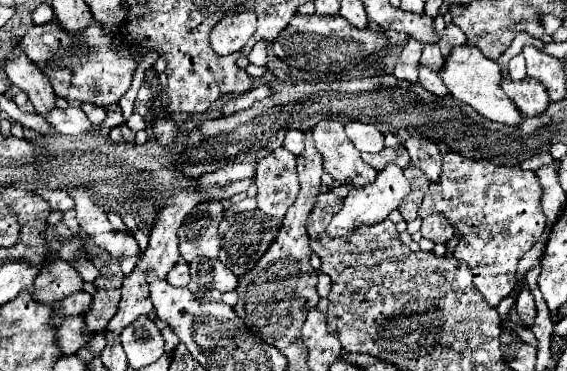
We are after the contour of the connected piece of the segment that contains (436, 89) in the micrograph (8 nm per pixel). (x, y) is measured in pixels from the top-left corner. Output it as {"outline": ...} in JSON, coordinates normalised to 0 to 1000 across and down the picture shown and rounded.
{"outline":[[[743,178],[739,183],[739,221],[746,226],[746,237],[753,243],[753,248],[760,248],[764,259],[788,259],[792,253],[792,237],[778,221],[778,205],[771,199],[771,194],[764,194],[764,189],[757,189],[753,178]]]}

